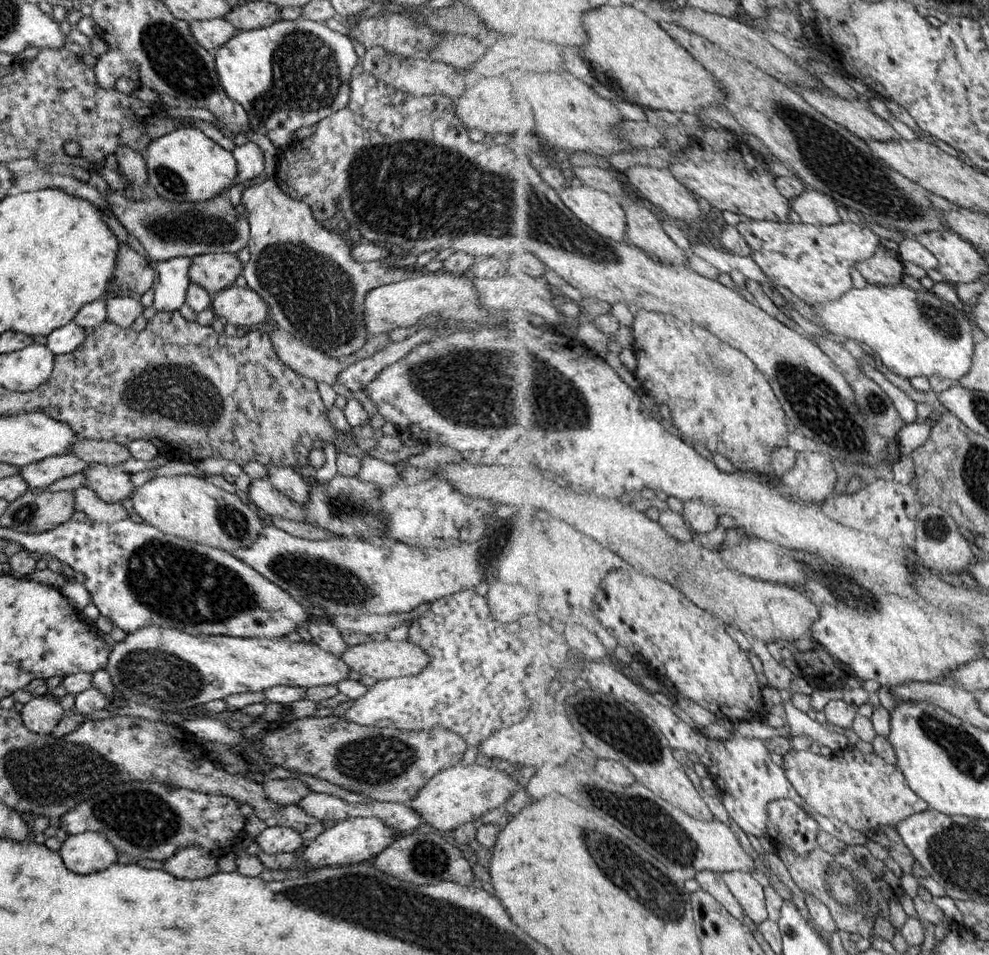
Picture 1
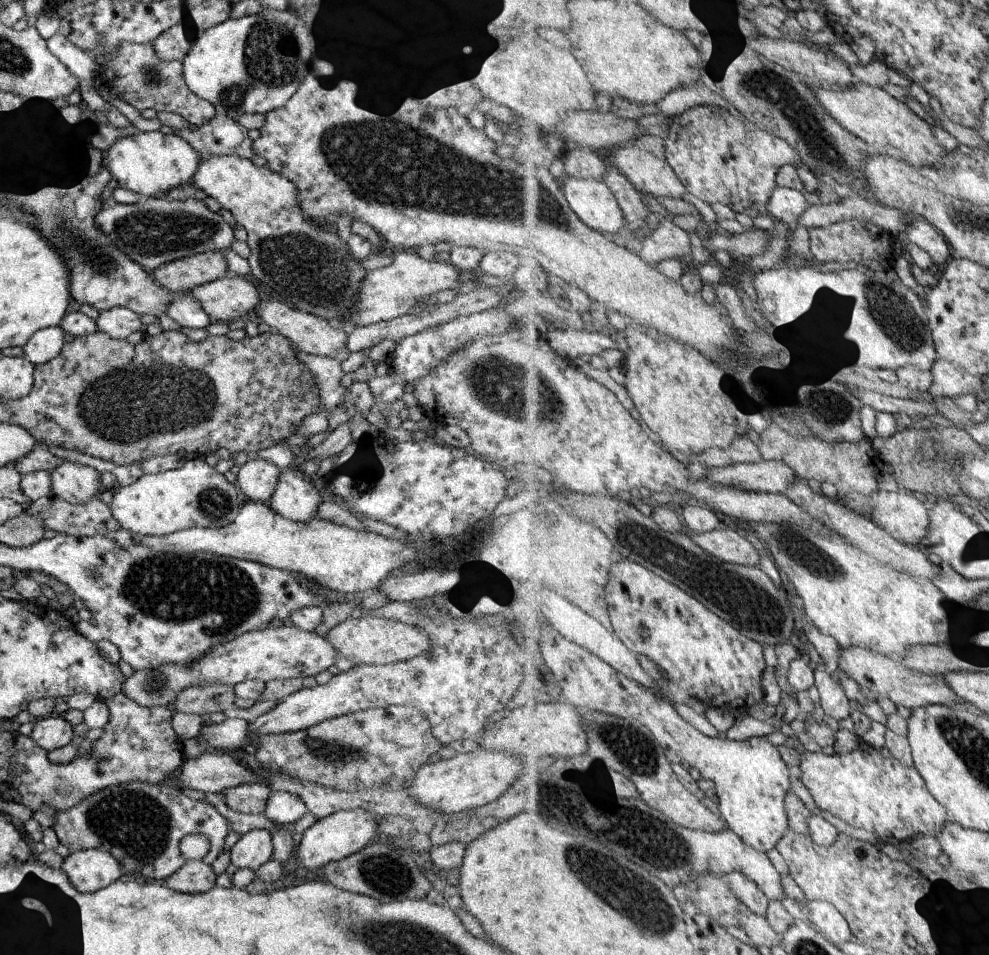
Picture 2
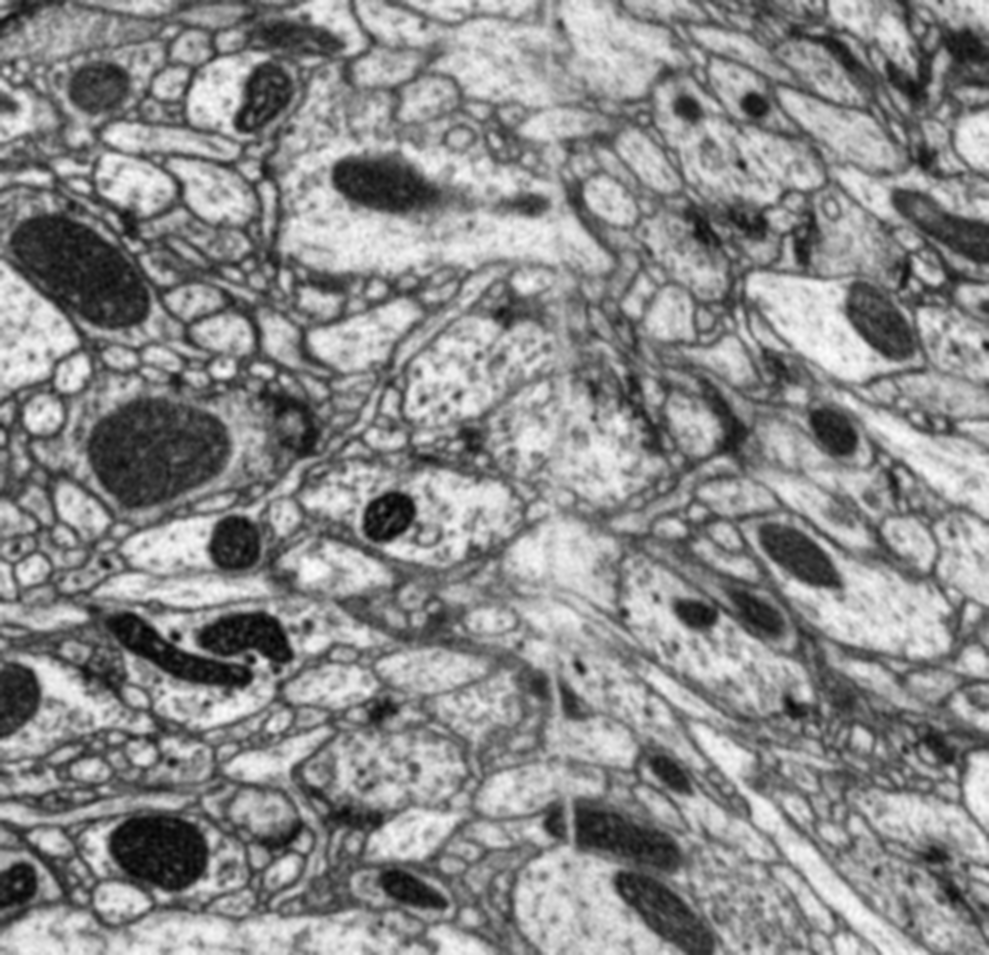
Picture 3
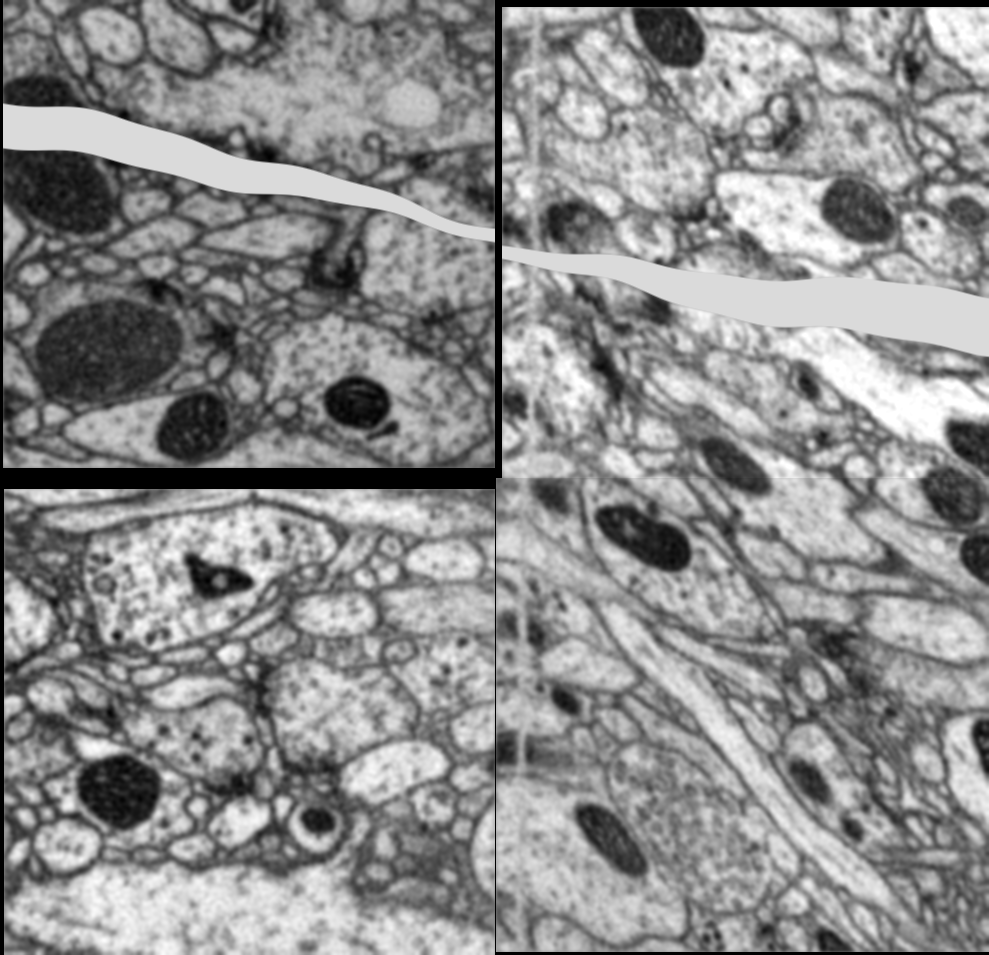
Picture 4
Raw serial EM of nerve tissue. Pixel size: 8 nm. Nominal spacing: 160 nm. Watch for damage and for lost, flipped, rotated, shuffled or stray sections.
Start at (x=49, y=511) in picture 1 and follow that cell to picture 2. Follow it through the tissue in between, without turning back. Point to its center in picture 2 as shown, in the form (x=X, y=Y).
(x=25, y=531)

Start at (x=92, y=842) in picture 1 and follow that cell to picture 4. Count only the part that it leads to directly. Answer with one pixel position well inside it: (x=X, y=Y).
(x=68, y=845)

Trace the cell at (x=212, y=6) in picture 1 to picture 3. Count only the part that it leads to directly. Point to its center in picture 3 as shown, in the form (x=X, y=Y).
(x=98, y=85)

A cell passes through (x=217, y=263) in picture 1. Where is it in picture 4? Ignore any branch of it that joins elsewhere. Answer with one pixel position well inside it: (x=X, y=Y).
(x=137, y=206)

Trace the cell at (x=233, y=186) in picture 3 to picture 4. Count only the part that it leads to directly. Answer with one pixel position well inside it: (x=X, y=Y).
(x=171, y=38)

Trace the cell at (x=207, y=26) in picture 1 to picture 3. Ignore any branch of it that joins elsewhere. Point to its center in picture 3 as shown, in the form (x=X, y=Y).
(x=168, y=85)

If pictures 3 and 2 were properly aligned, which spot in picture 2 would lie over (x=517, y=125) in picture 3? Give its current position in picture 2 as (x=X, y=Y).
(x=496, y=122)

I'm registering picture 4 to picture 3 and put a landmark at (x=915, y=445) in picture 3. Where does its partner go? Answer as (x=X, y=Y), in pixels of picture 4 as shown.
(x=895, y=393)

